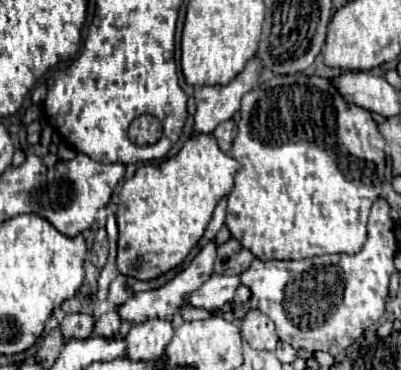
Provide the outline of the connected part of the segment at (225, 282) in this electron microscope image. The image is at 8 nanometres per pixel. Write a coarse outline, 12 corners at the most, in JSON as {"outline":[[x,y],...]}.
{"outline":[[212,274],[184,302],[216,310],[232,302],[238,276]]}

